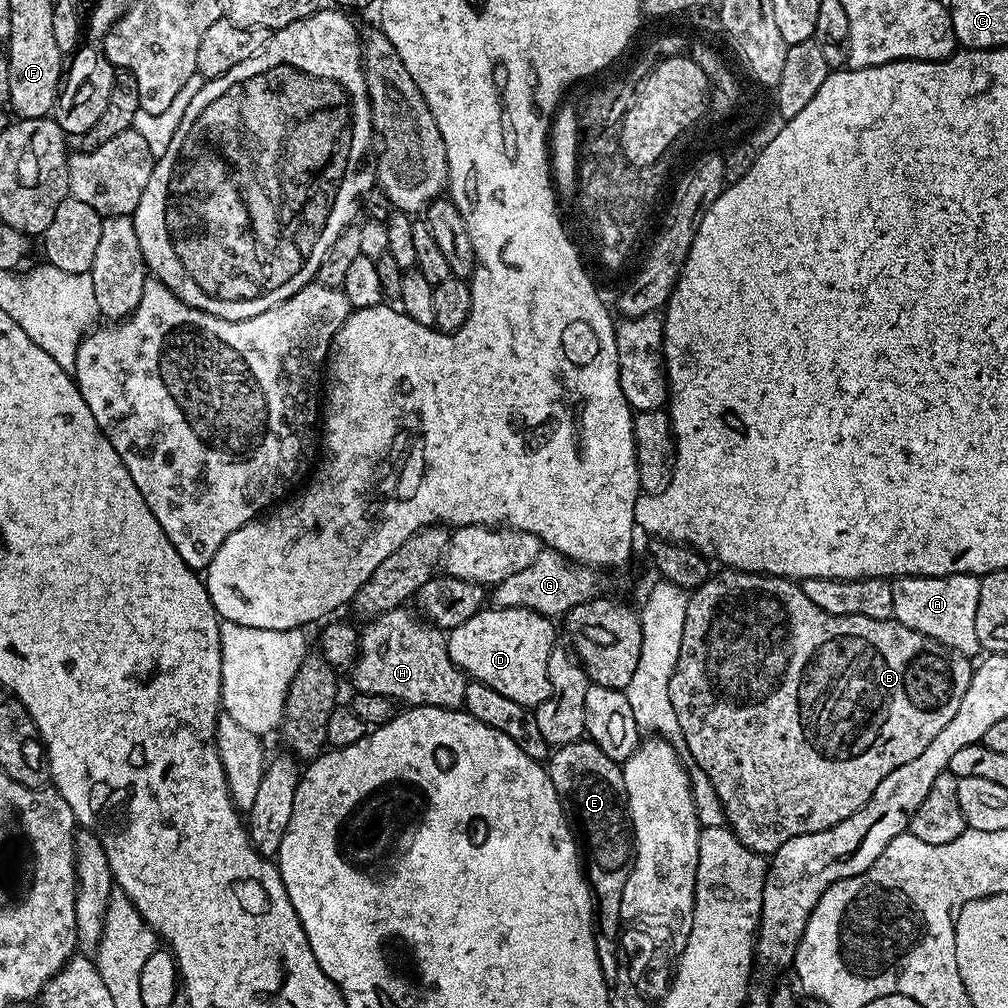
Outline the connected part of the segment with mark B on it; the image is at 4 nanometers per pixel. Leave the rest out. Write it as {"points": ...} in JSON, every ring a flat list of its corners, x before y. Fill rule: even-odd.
{"points":[[720,571,724,572,709,575,708,581,688,597,682,650,670,678,670,706,674,706,674,714,678,714,678,726,692,755,691,763,706,772,714,794,718,794,727,827,750,850,771,854,790,842,790,838,814,834,850,818,850,814,866,806,870,794,878,790,878,782,882,782,890,770,898,770,898,766,906,766,906,762,918,758,918,754,922,754,922,750,926,750,926,746,930,746,934,737,946,727,946,722,958,714,962,694,966,694,966,686,970,686,974,664,969,657,945,648,926,634,918,634,918,630,910,630,910,626,900,624,895,618,879,620,826,614,826,610,818,610,818,606,806,598,799,583,783,576]]}

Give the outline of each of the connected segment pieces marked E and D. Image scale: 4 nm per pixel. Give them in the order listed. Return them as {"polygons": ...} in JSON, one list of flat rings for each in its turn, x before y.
{"polygons":[[[587,738,563,744,555,749,546,761,548,777,568,817,572,834,576,838,576,846,580,849,583,867,586,869,588,887,592,890,594,901,594,927,596,930,596,949,598,950,598,966,602,966,604,979,616,982,620,976,620,952,616,949,616,935,622,929,620,907,622,906,622,890,626,887,626,878,632,869,634,859,634,837,632,822,628,818,628,795,624,785,624,774,621,765,615,760,606,758,594,741]],[[485,607,474,618,447,633,448,653,465,677,506,694,510,702,518,702,529,710,535,709,550,694,550,650,558,636,549,617,525,608]]]}

